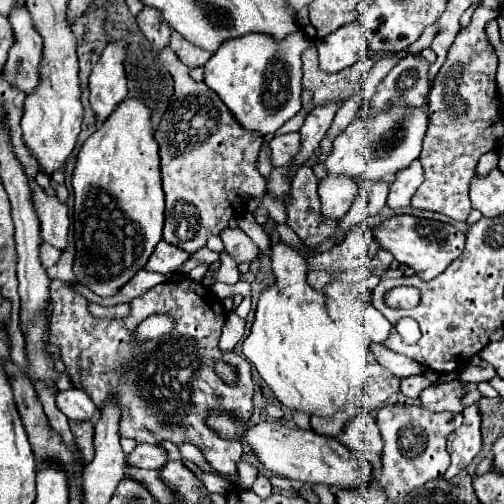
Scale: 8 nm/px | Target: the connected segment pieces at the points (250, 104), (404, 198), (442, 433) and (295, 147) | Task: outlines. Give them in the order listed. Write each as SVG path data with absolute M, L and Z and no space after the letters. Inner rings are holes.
M301 30L287 34L283 40L259 32L225 40L205 64L205 84L219 94L219 98L233 112L233 116L237 116L239 124L259 134L275 134L287 120L291 120L301 110L301 52L313 46L315 42Z
M413 160L411 166L407 166L395 174L395 182L389 186L387 206L391 206L391 208L407 206L423 180L425 180L425 174L423 174L421 162Z
M385 404L377 412L377 426L381 426L381 438L385 442L381 456L381 486L391 502L403 500L413 488L419 488L427 480L443 476L449 468L449 454L445 450L447 436L463 424L461 412L429 412L421 406Z
M291 132L283 136L275 136L271 140L271 158L275 166L285 166L289 164L301 150L301 134Z

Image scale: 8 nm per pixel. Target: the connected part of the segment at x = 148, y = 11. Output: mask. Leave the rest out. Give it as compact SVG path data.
M145 6L137 14L137 24L143 30L143 34L149 38L149 42L153 44L155 52L159 52L161 48L165 48L169 44L171 28L169 28L169 24L165 24L165 20L163 20L159 10Z

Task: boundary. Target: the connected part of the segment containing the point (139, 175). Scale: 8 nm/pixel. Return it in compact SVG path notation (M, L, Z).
M125 98L113 114L85 140L77 154L77 164L73 170L73 190L75 190L75 276L79 284L85 284L99 296L111 296L123 284L127 284L149 260L153 248L161 240L165 192L161 186L161 162L159 144L153 136L151 110L139 98Z

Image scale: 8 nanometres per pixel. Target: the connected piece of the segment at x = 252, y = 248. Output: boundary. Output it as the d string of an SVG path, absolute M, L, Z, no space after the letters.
M225 228L225 232L221 232L221 240L225 244L225 252L237 264L251 262L253 258L259 256L259 248L241 228Z

